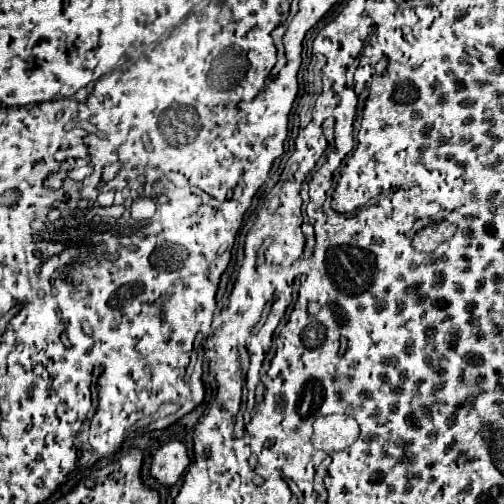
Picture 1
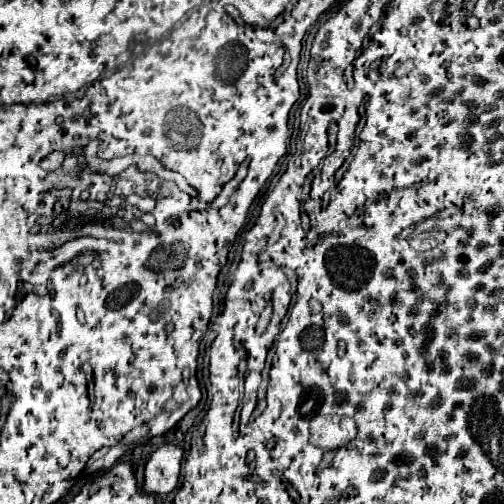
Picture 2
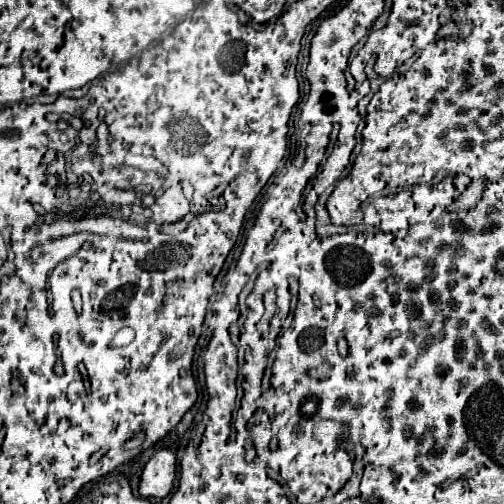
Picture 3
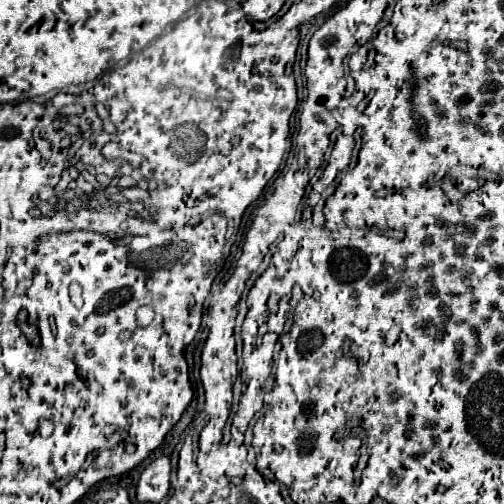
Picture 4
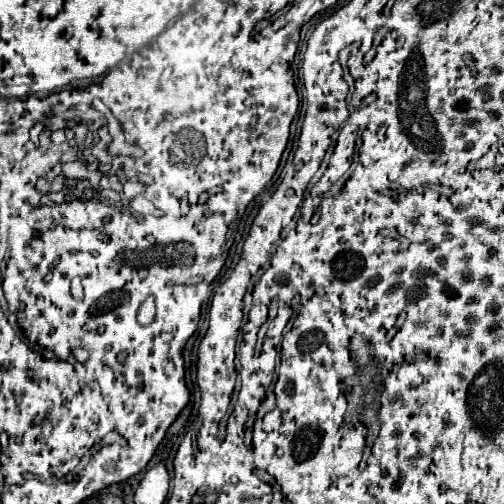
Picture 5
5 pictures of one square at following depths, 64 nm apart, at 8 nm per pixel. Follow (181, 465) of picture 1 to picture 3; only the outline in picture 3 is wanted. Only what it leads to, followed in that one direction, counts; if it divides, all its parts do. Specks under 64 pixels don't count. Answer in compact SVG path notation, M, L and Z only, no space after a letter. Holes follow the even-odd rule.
M160 450L144 466L138 492L142 498L164 498L170 494L174 478L176 478L176 454L172 450Z

